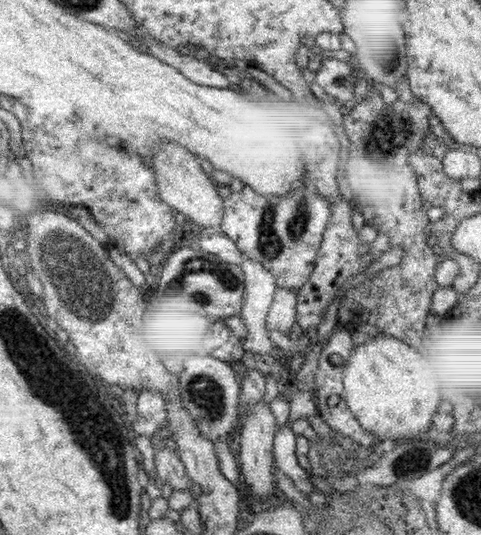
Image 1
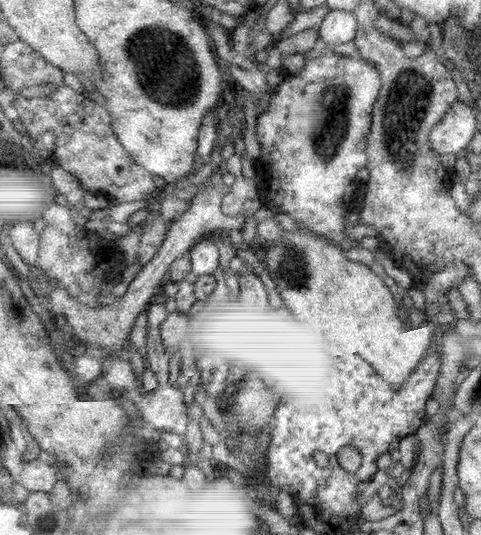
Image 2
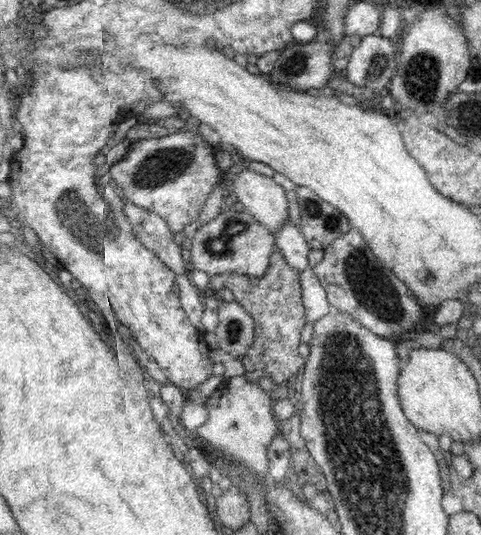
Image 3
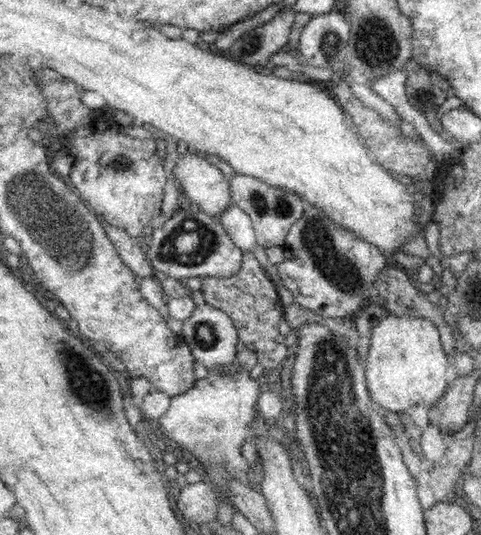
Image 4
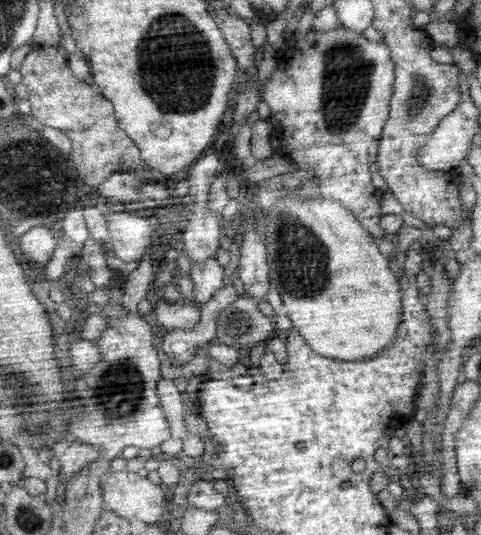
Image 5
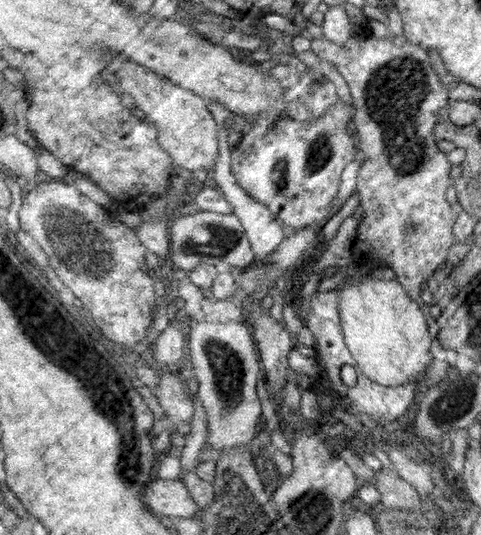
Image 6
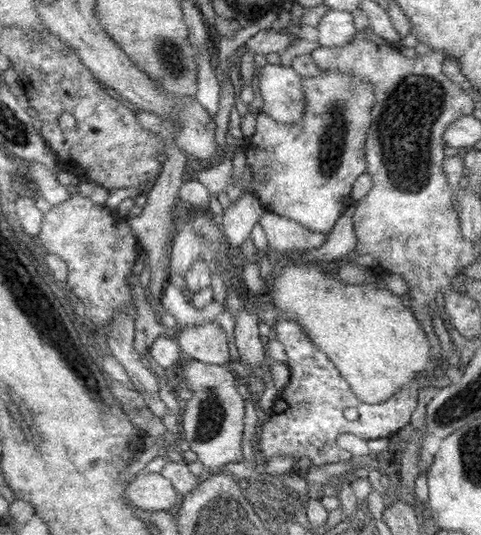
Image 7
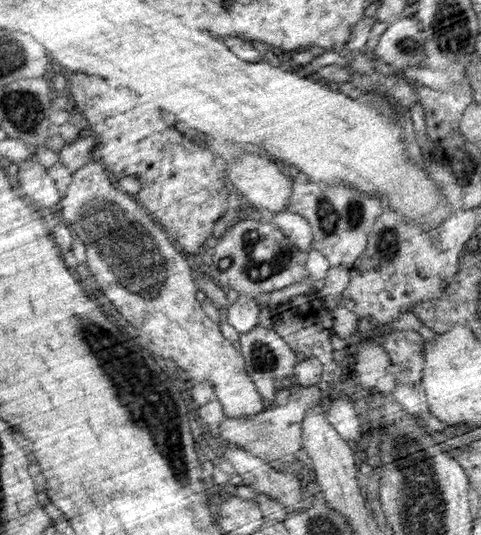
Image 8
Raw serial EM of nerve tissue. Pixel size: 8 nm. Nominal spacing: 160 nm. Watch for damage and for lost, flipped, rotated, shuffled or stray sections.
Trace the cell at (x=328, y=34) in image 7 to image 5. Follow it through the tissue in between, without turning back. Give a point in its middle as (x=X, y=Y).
(x=354, y=13)

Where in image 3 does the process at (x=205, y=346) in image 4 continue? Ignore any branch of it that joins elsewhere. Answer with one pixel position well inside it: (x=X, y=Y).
(x=236, y=331)

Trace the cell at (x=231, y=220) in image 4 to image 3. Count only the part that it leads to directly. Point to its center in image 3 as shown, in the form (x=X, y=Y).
(x=291, y=240)

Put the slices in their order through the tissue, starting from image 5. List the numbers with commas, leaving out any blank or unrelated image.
5, 2, 7, 6, 1, 8, 4, 3

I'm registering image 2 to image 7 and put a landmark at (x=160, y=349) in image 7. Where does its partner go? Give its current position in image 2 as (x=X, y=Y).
(x=164, y=342)

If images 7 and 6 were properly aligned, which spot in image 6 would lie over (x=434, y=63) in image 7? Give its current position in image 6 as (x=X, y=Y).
(x=414, y=40)

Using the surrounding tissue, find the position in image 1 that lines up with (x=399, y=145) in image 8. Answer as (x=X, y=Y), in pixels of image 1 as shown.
(x=341, y=180)

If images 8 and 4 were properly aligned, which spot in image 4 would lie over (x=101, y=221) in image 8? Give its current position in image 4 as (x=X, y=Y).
(x=33, y=205)

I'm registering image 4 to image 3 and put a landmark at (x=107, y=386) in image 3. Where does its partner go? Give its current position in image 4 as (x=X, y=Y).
(x=72, y=369)

